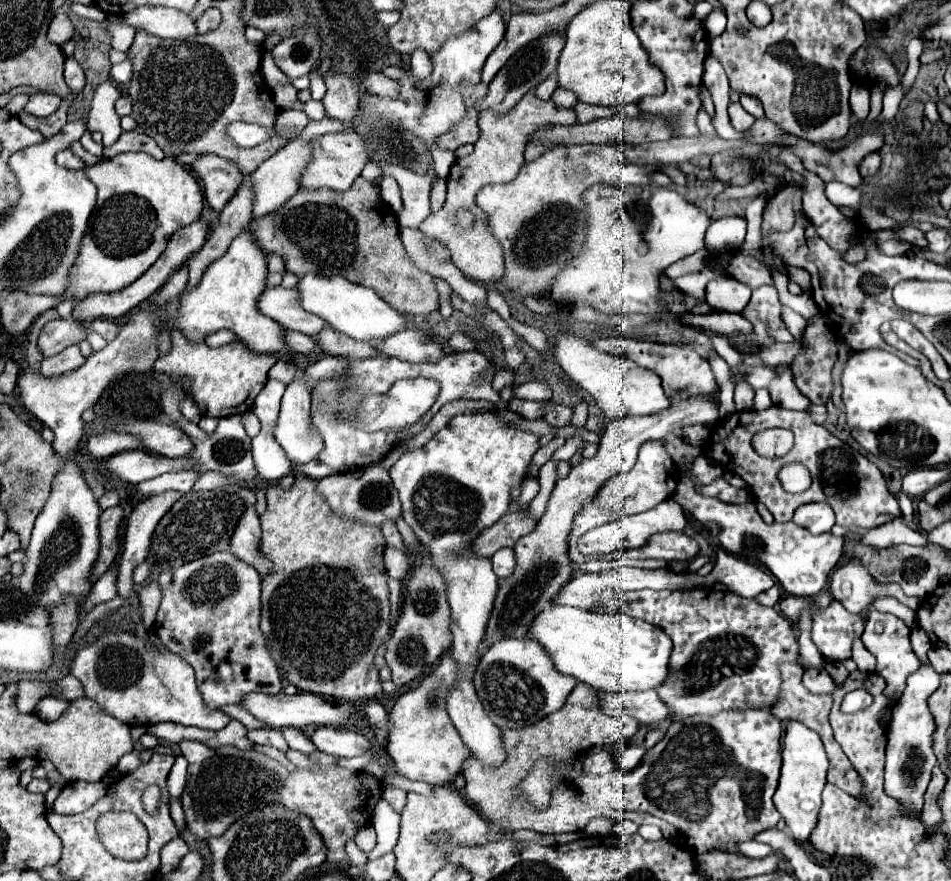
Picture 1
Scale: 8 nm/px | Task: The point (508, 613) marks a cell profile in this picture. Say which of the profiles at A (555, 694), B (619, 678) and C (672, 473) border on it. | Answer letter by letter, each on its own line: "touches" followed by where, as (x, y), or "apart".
A: touches (499, 640)
B: touches (535, 617)
C: touches (599, 489)

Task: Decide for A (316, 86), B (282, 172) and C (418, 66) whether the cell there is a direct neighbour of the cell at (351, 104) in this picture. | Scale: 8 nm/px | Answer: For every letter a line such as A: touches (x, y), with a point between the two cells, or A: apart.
A: touches (325, 86)
B: touches (338, 120)
C: apart

